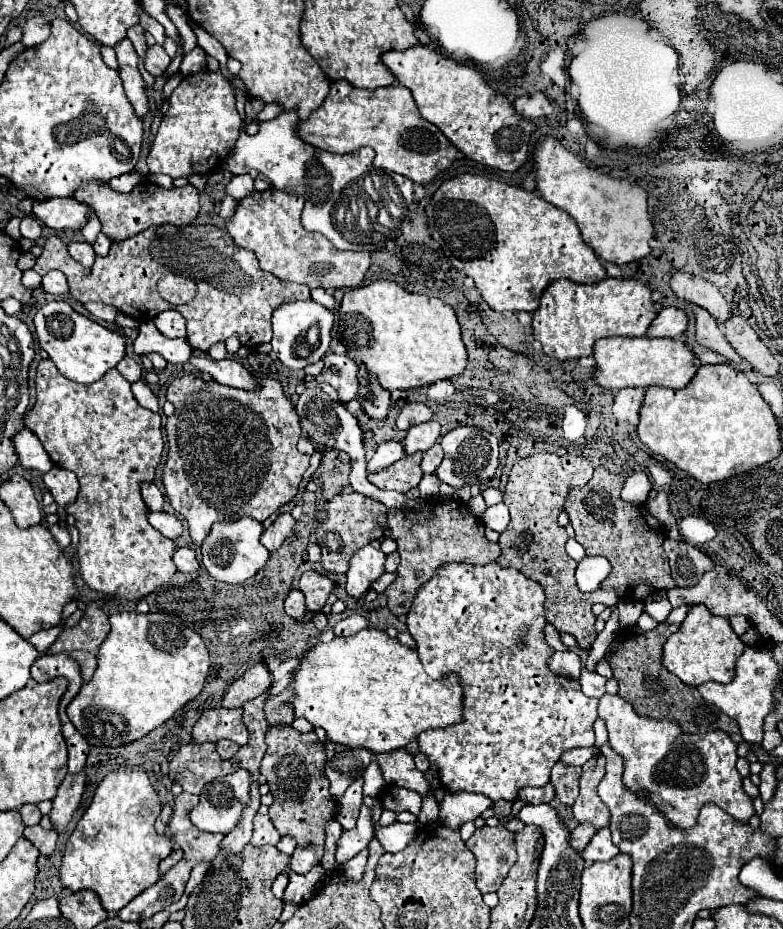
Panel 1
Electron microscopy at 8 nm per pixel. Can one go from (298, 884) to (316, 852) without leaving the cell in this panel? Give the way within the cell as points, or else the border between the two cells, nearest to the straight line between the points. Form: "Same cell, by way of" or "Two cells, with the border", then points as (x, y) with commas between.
Two cells, with the border (289, 868), (292, 871), (294, 871), (294, 873), (304, 874), (308, 873), (310, 869), (313, 869), (316, 865), (320, 864)

